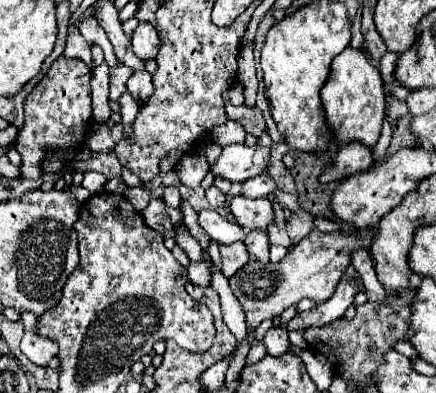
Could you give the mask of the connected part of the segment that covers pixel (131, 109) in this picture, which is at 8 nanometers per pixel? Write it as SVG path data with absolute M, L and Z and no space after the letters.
M129 90L119 98L121 104L121 122L123 122L123 136L131 136L131 122L135 120L135 114L139 114L139 104L133 100Z

